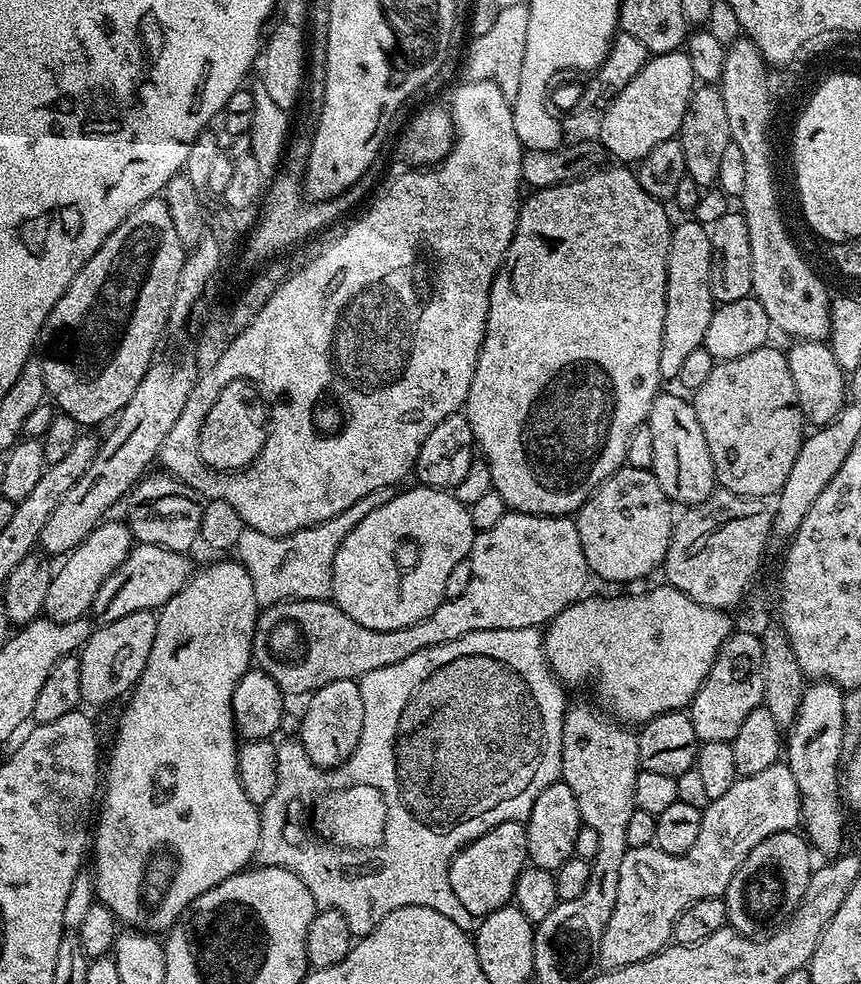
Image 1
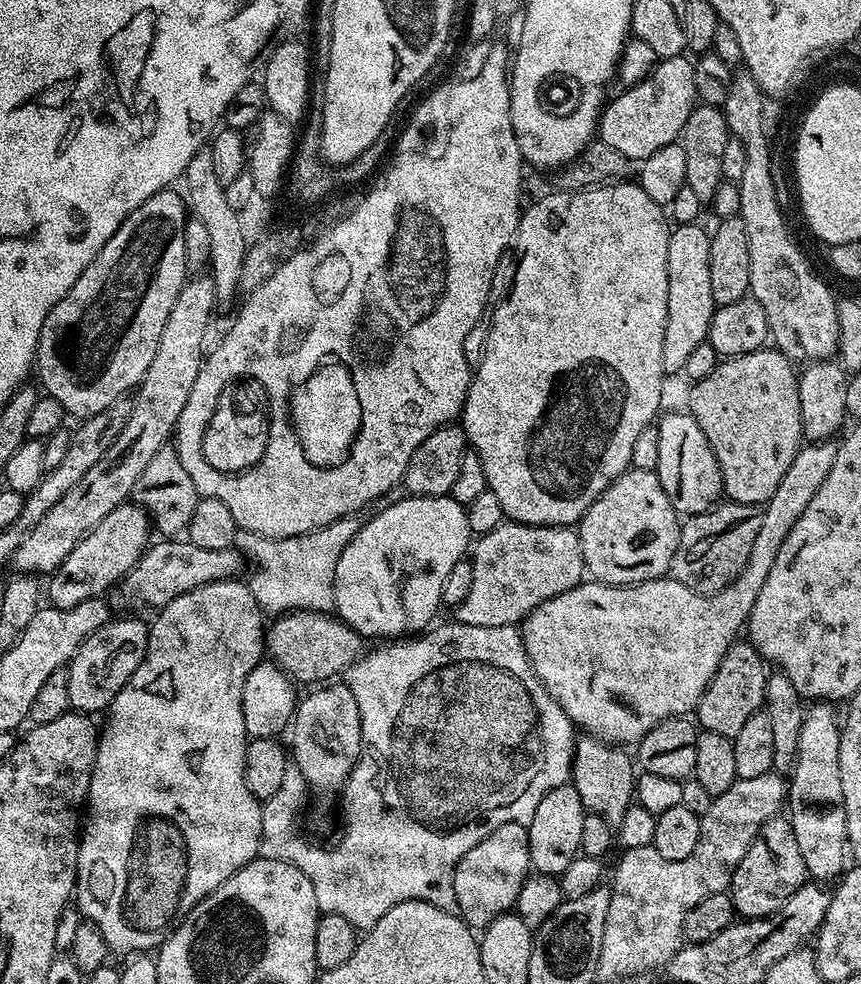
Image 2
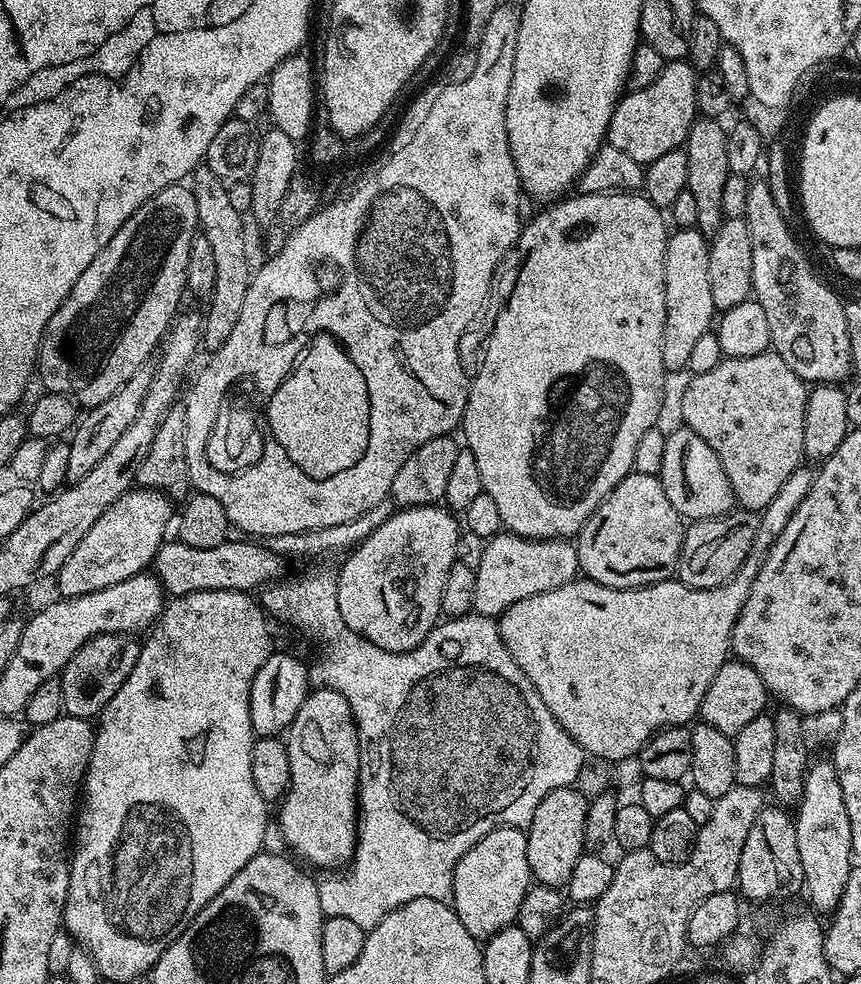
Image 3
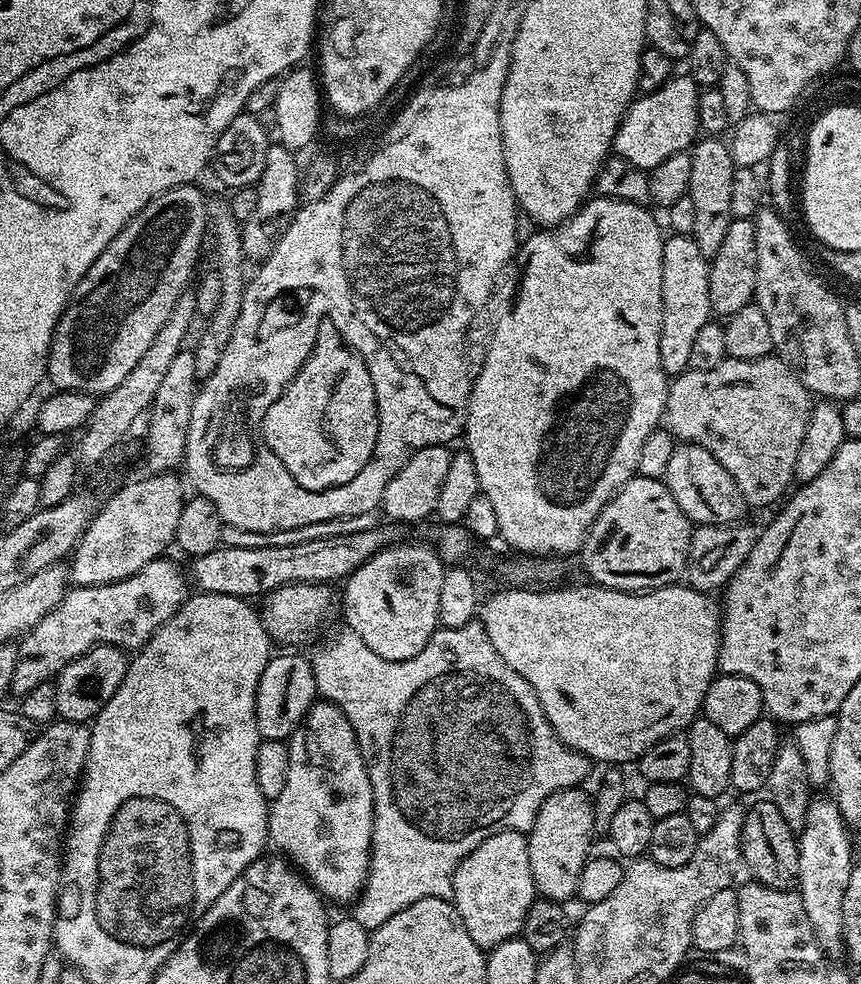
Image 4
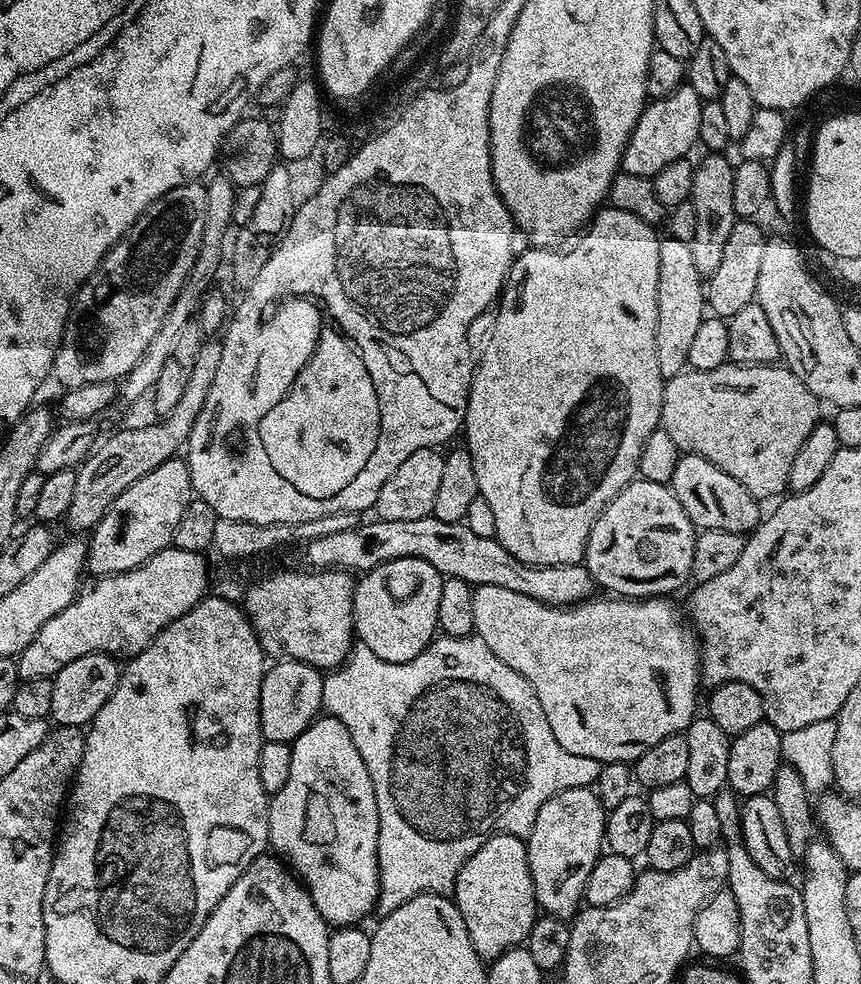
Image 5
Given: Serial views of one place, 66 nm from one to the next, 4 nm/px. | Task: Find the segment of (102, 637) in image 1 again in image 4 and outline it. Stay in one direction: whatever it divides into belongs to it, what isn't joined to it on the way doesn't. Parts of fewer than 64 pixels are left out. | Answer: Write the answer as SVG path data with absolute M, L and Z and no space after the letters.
M95 644L86 650L74 662L70 662L58 673L56 685L56 714L61 720L88 724L95 720L97 714L114 698L114 690L122 686L130 656L125 649L115 648L113 644Z

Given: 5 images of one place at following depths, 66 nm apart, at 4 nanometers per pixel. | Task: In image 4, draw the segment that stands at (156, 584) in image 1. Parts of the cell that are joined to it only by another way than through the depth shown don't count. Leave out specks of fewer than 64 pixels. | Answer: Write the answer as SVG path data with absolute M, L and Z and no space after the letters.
M380 522L370 530L347 532L341 536L320 538L290 546L262 546L261 548L230 548L221 546L210 554L195 557L191 561L190 580L199 591L214 594L230 594L245 598L263 597L284 584L326 584L332 580L343 582L358 566L362 566L374 554L397 543L401 539L401 525L396 522Z

